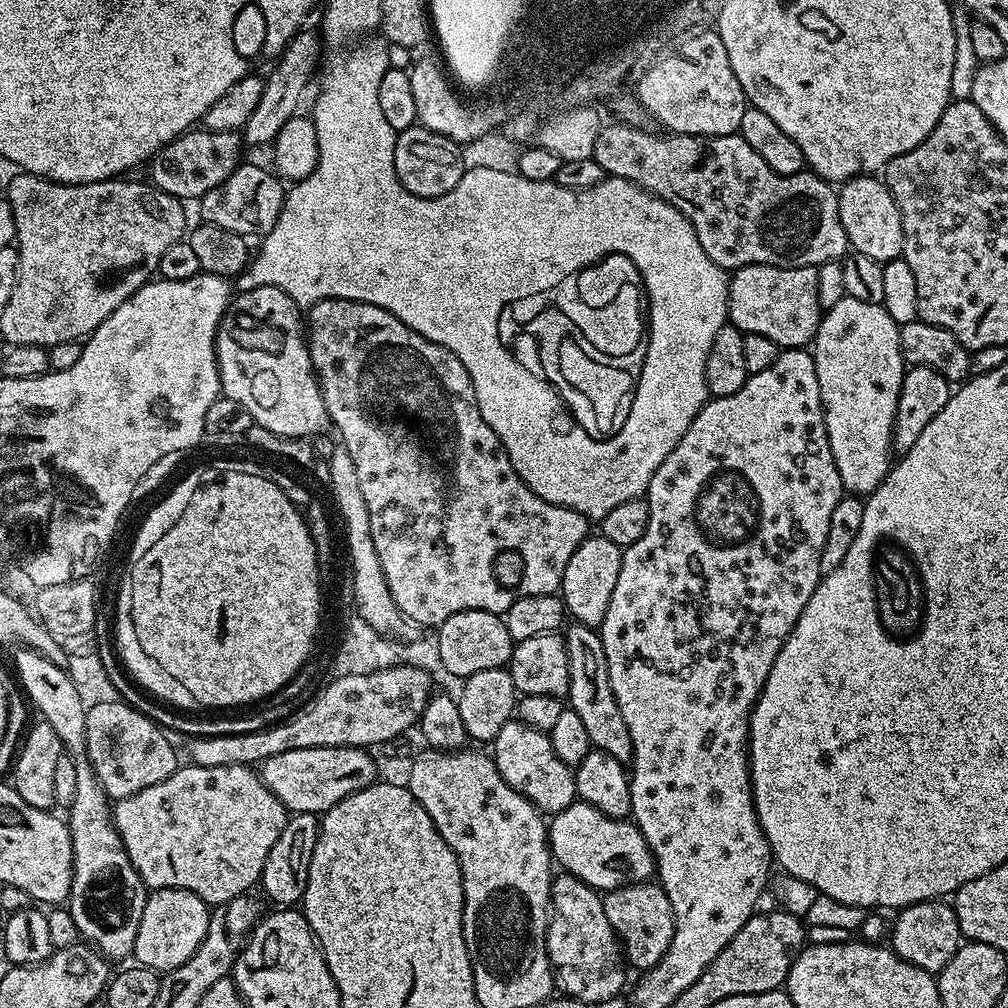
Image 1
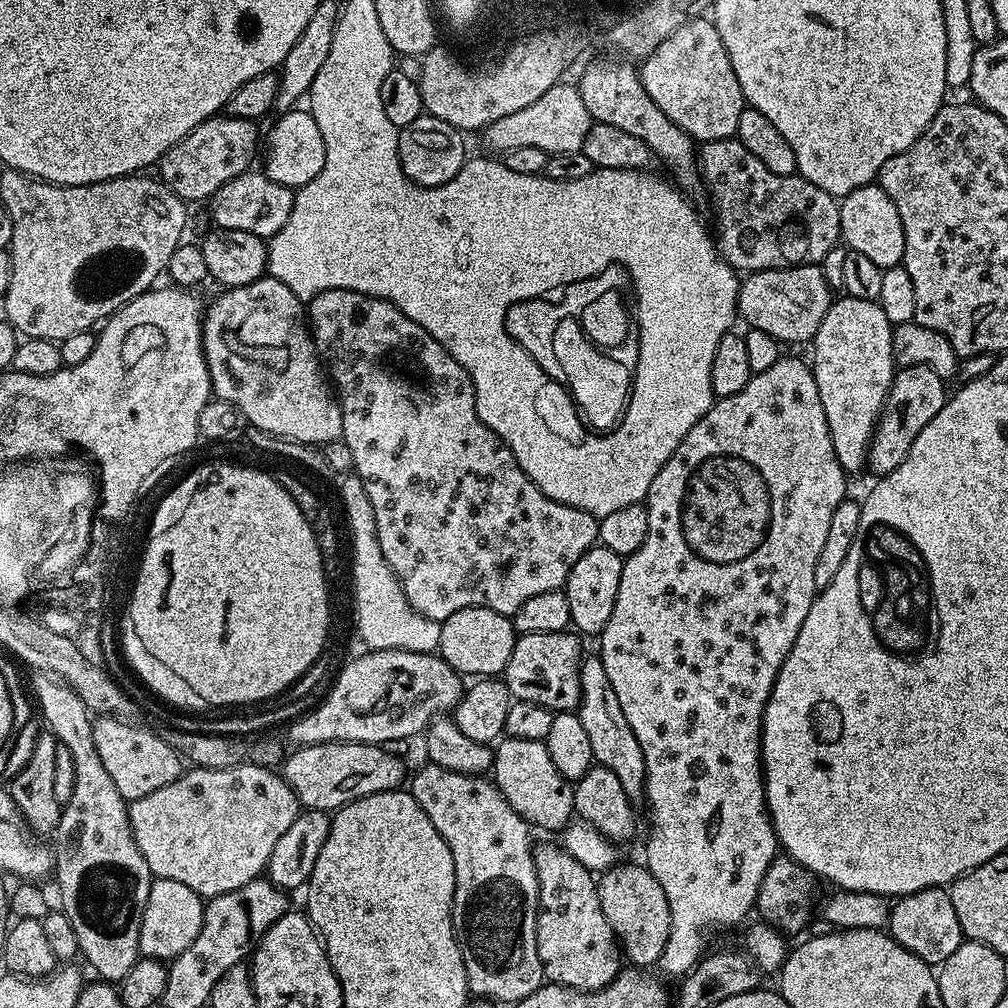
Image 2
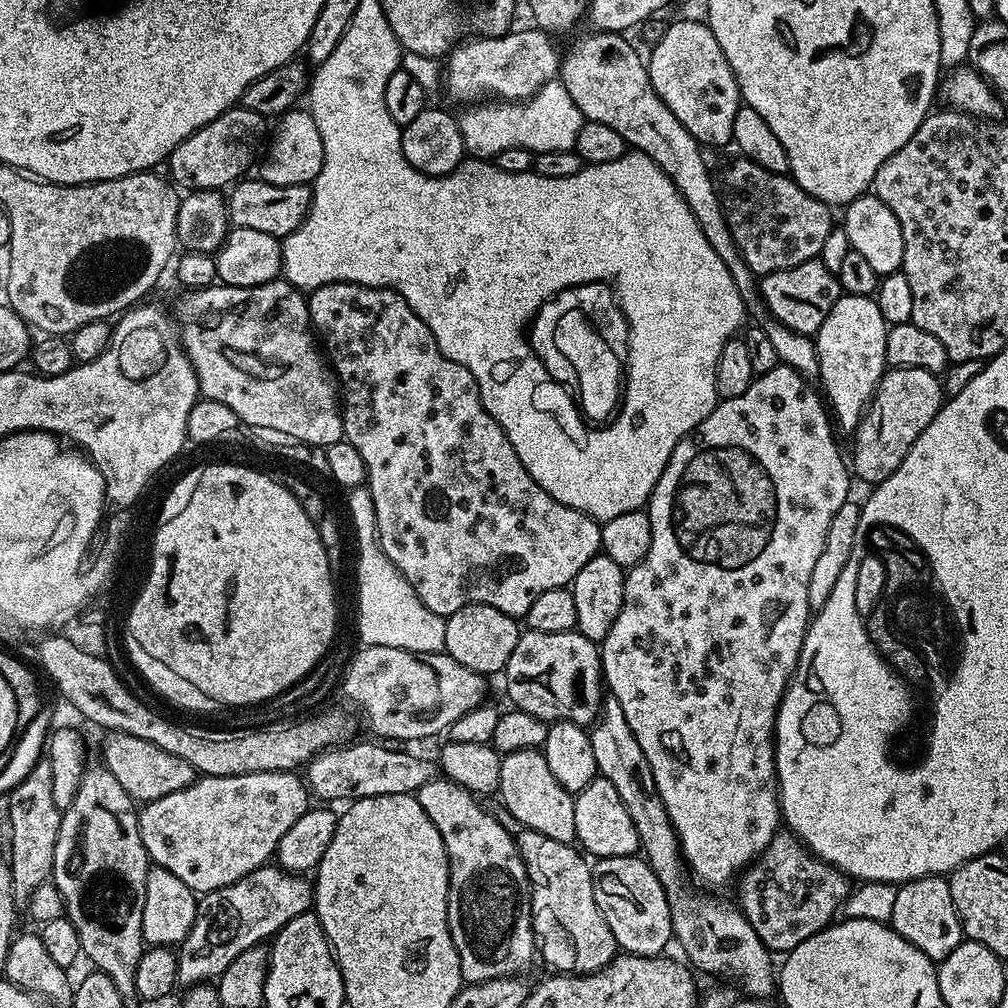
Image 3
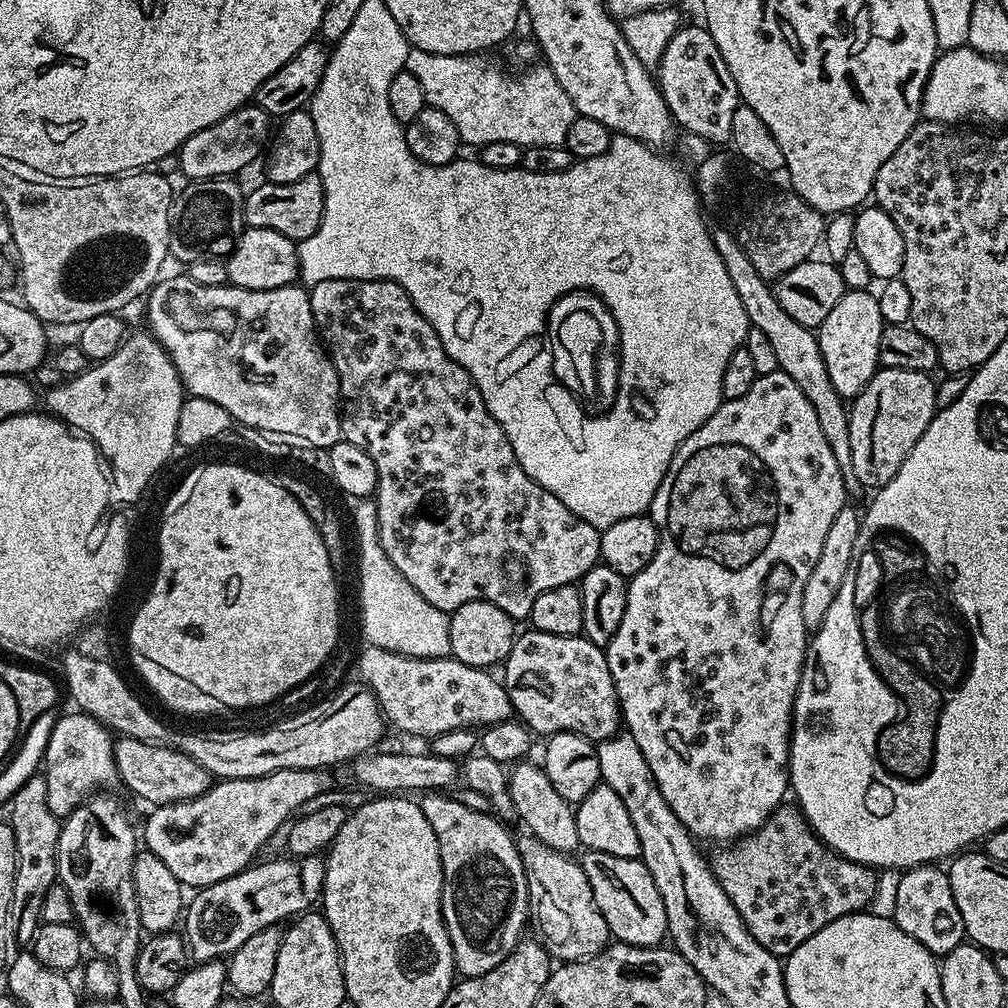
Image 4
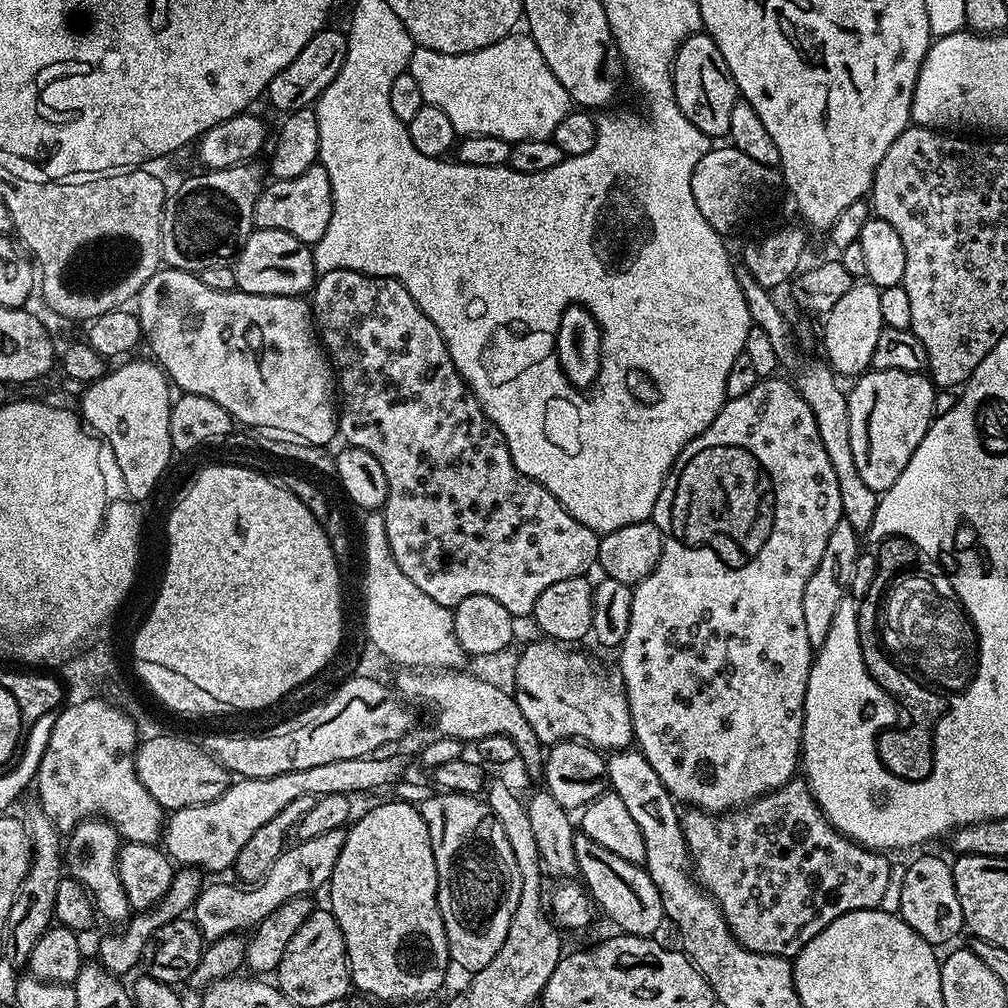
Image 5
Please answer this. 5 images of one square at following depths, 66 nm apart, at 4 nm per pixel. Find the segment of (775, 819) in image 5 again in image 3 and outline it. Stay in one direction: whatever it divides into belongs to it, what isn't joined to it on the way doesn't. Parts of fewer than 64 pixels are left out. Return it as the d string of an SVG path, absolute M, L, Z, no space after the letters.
M787 830L777 831L766 850L744 869L739 884L738 907L773 954L787 954L806 942L806 938L828 927L833 923L835 916L832 915L841 911L850 893L849 877L813 856L800 839Z

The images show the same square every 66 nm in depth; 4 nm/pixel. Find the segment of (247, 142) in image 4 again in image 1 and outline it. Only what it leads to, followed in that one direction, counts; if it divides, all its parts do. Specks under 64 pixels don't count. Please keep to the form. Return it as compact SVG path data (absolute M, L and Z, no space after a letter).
M191 129L156 152L149 165L150 182L182 202L197 201L236 169L242 160L241 150L244 143L238 132Z

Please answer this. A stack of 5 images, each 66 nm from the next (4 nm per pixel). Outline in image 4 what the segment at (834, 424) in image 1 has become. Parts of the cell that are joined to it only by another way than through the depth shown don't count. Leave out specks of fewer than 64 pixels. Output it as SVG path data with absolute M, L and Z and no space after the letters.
M848 290L843 298L826 314L826 322L818 329L822 358L834 389L843 398L855 398L878 370L878 342L885 322L878 310L876 296L868 290Z

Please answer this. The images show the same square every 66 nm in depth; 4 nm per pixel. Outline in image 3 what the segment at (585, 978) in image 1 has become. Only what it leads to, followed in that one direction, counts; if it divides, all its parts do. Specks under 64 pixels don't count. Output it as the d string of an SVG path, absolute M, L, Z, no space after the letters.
M524 828L521 833L515 841L526 866L528 885L532 888L532 932L536 935L539 959L544 959L556 974L585 976L587 972L605 968L618 955L618 949L614 934L610 934L610 926L606 926L606 918L602 918L602 910L598 910L598 902L594 902L592 864L579 847L546 838L546 834L538 834L533 828Z

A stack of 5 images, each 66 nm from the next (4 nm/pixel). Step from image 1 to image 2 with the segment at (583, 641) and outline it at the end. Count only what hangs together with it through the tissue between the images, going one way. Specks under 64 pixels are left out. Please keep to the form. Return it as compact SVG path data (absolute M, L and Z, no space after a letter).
M585 655L580 661L580 707L578 715L586 734L590 734L590 750L592 759L599 767L614 770L622 790L626 790L628 799L636 802L641 799L646 782L646 762L642 754L642 746L638 746L638 738L634 738L634 730L630 730L630 722L626 722L626 714L622 714L622 706L618 706L618 694L614 694L614 686L610 686L610 678L606 675L606 666L599 655Z

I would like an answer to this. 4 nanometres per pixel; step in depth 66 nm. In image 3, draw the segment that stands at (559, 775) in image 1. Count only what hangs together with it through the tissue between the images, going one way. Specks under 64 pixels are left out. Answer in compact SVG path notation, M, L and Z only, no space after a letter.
M538 748L530 750L514 750L501 755L502 774L498 797L508 807L508 812L524 828L533 828L538 834L546 834L546 838L555 838L557 842L572 844L576 840L574 830L575 795L554 778L550 766L546 766L543 751Z

